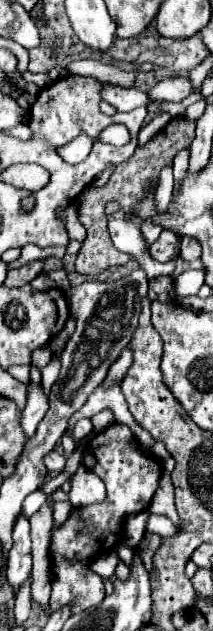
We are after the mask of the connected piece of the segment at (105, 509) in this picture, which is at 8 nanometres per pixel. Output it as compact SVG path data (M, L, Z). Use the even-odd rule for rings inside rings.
M112 424L108 430L92 436L92 440L86 446L84 466L94 470L102 482L106 484L106 500L102 504L82 506L74 508L64 522L64 526L52 530L52 542L50 542L50 554L52 554L52 596L50 606L52 610L62 608L64 604L72 604L72 614L84 612L104 598L104 584L98 574L90 570L90 560L96 554L104 554L122 538L122 524L124 514L136 514L148 508L152 494L158 488L158 478L162 474L162 466L156 458L146 456L140 448L136 448L136 440L128 426ZM96 454L102 454L112 460L96 460Z

